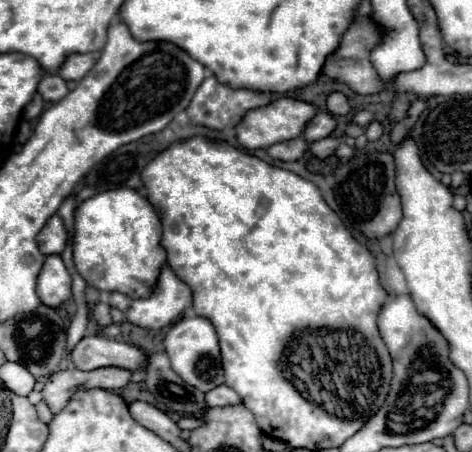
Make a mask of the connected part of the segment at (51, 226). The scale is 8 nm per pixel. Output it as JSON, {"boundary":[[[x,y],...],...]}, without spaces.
{"boundary":[[[55,214],[47,220],[47,224],[41,228],[41,232],[37,234],[37,244],[39,250],[49,256],[49,254],[61,254],[67,242],[67,232],[63,228],[61,218]]]}

